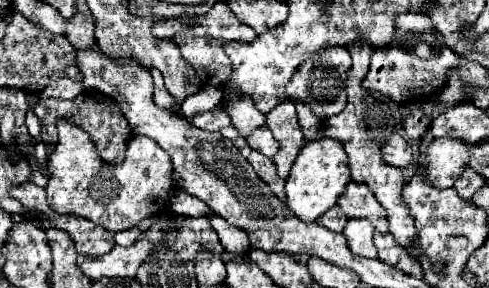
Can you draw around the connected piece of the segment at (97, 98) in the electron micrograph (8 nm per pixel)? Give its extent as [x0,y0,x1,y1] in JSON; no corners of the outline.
[34,91,132,164]

